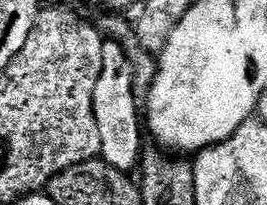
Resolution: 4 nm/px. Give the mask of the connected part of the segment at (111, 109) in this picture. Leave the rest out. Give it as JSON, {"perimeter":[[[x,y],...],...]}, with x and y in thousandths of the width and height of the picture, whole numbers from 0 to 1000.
{"perimeter":[[[412,190],[386,205],[386,302],[378,307],[378,385],[363,385],[363,444],[348,444],[348,522],[356,527],[356,576],[363,580],[363,639],[378,639],[378,766],[423,815],[438,815],[453,839],[487,849],[491,820],[517,810],[528,785],[528,732],[539,722],[543,683],[521,654],[528,629],[528,532],[513,507],[513,478],[491,424],[491,312],[476,283],[476,249],[438,200]]]}

